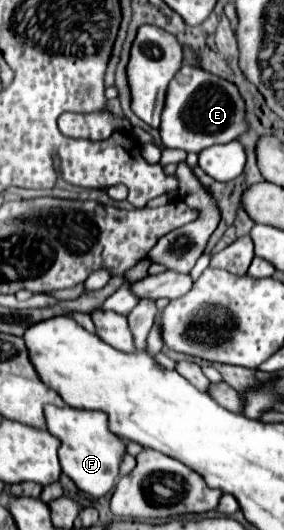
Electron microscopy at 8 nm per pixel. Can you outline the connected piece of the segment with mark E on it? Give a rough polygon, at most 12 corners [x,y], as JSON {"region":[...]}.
{"region":[[185,64],[161,116],[167,148],[199,154],[249,130],[229,80]]}

